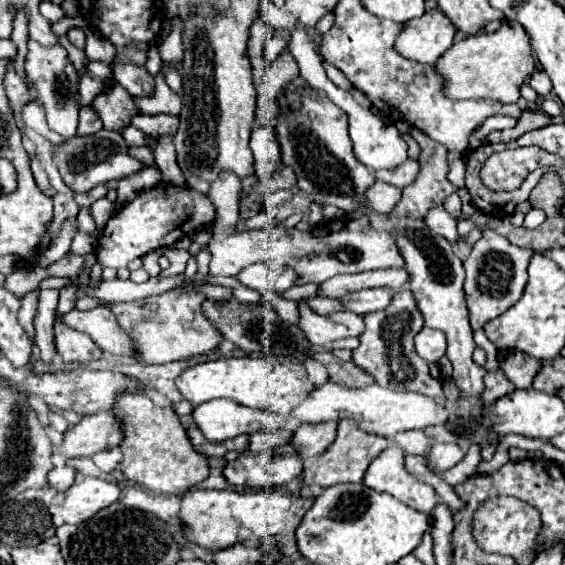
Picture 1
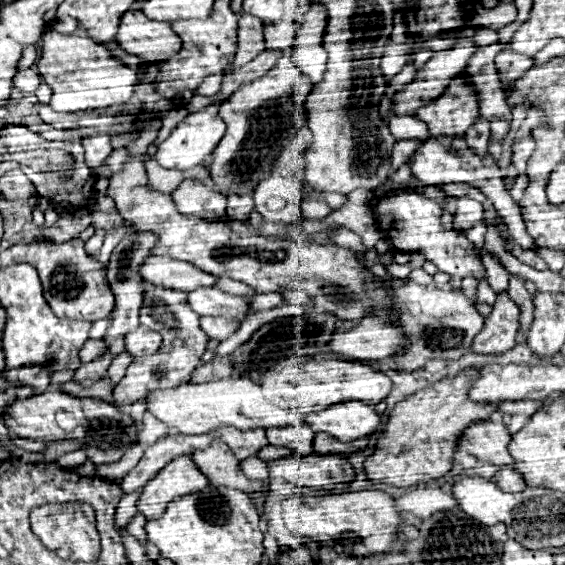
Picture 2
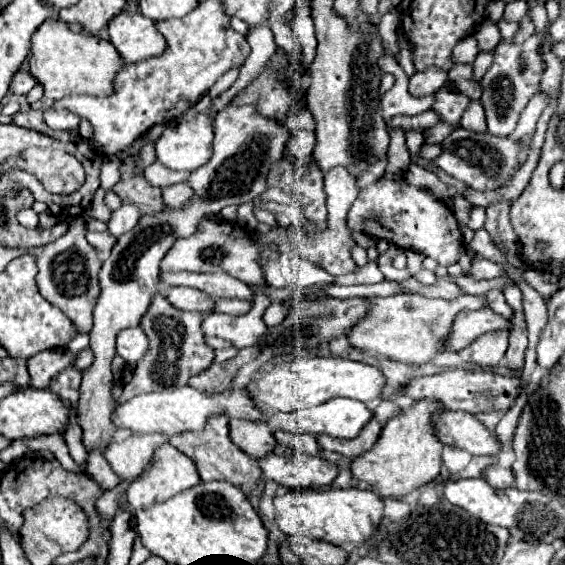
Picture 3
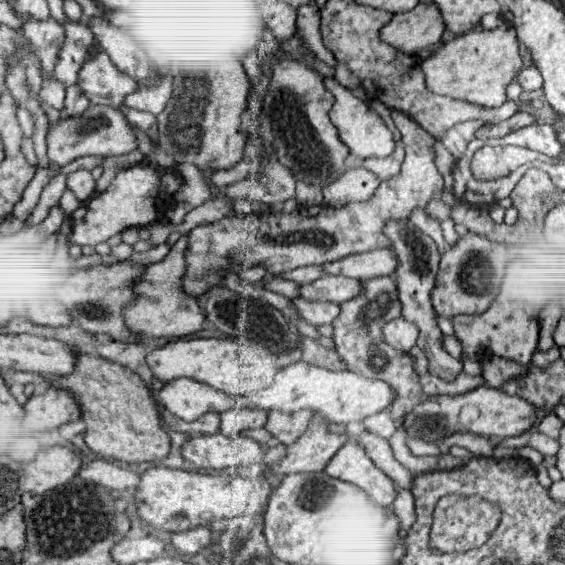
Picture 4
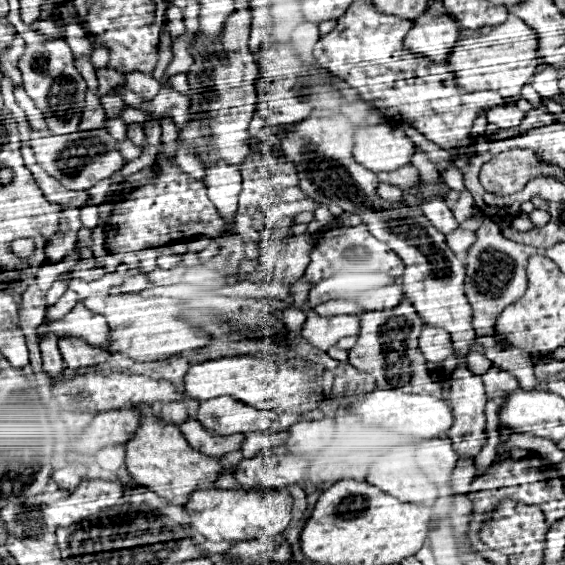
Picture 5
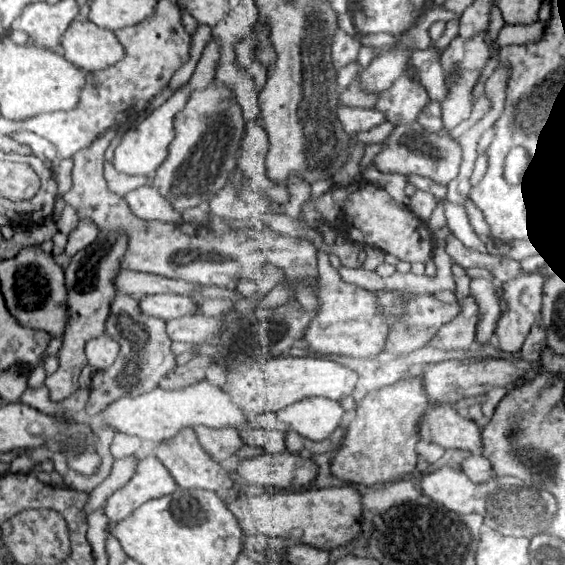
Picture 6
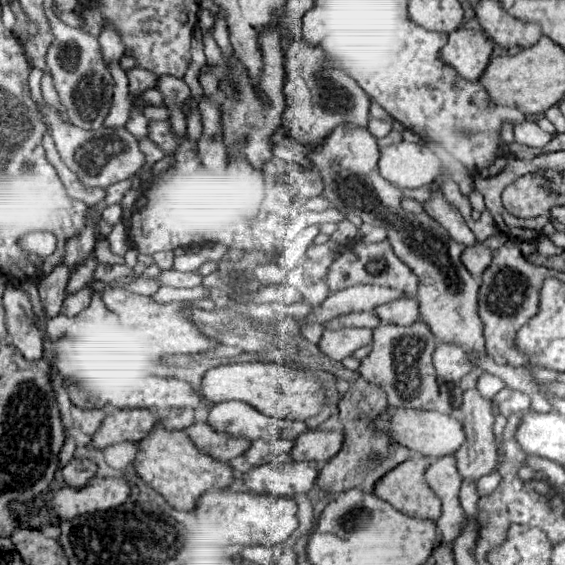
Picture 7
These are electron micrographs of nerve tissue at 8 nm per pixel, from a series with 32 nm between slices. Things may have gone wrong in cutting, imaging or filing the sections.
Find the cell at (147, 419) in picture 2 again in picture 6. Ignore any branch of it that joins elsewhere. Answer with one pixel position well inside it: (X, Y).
(122, 446)

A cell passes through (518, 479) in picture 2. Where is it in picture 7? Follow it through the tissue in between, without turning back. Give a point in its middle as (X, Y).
(75, 475)

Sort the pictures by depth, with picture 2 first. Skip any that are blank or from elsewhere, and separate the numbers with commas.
2, 4, 6, 1, 3, 5, 7

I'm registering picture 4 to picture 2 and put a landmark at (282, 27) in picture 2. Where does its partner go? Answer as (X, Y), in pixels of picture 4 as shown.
(277, 10)

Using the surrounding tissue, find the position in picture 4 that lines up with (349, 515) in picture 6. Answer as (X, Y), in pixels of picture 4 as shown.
(154, 495)

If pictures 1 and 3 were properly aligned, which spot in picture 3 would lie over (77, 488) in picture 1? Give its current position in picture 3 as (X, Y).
(487, 488)

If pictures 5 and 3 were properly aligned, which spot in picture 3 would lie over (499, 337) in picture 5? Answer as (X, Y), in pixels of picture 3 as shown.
(65, 337)

